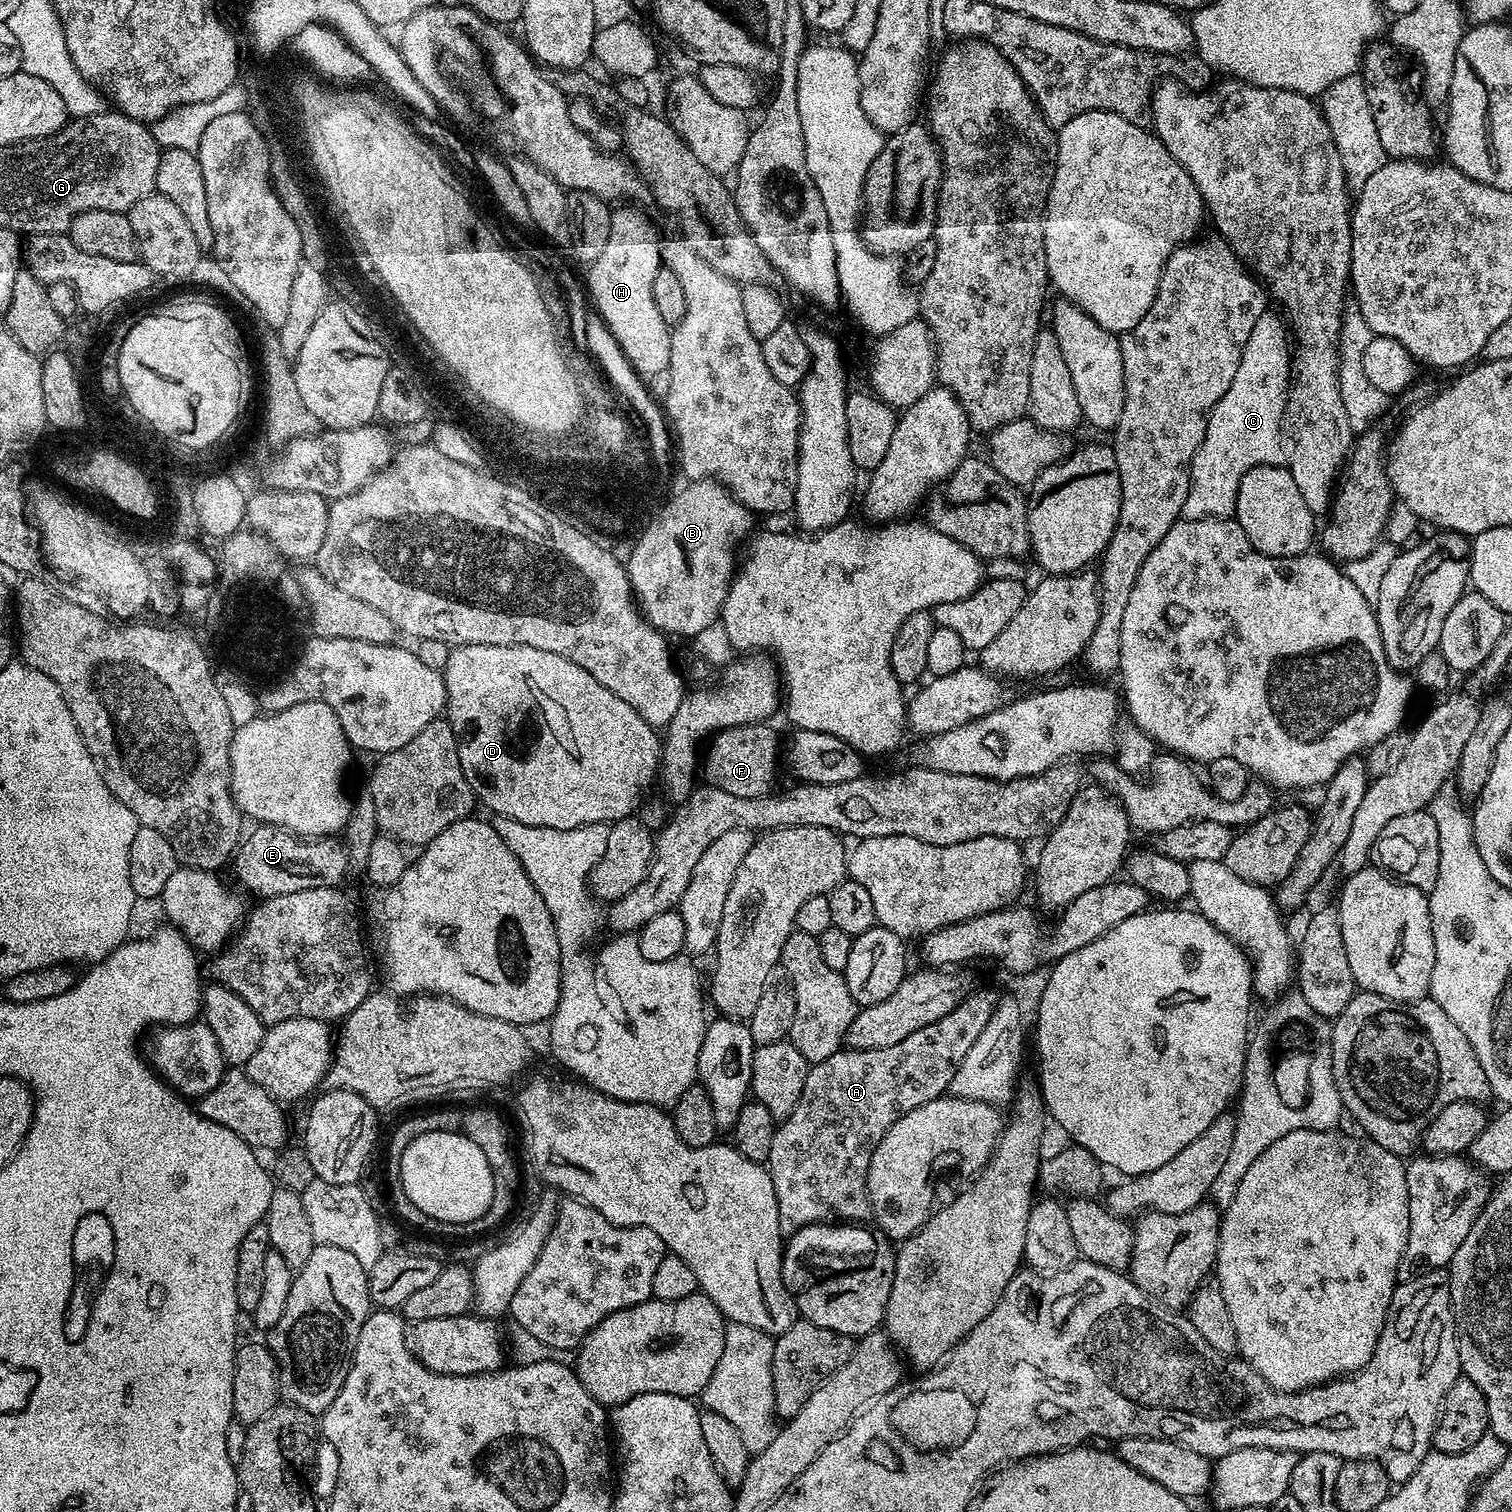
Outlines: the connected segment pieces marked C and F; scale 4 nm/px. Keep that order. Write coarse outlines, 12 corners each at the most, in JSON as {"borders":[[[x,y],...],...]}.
{"borders":[[[1264,311],[1192,459],[1183,519],[1231,517],[1285,463],[1294,352]],[[768,722],[711,737],[702,776],[738,798],[773,791],[782,740]]]}

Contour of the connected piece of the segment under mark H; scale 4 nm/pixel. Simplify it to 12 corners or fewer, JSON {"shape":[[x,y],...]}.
{"shape":[[612,208],[587,265],[591,307],[641,378],[666,372],[672,328],[654,306],[662,239]]}

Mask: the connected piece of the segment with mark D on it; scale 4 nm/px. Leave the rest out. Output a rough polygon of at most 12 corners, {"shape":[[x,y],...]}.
{"shape":[[461,644],[460,768],[526,826],[627,820],[661,737],[570,658]]}

